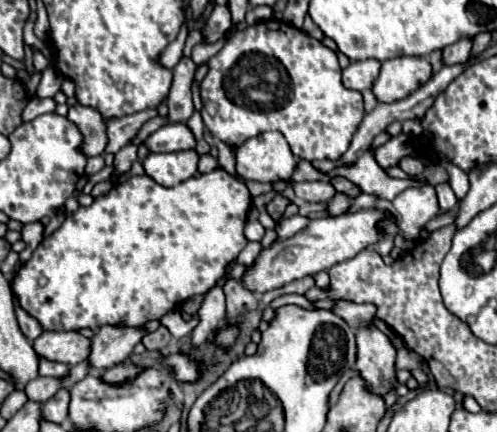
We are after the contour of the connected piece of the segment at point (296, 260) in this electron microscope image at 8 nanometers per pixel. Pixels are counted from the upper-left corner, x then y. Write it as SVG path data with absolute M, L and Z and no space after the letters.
M363 209L353 215L339 215L339 217L327 217L327 219L313 219L305 229L295 233L289 239L273 241L269 247L263 247L253 265L249 265L241 277L243 285L253 293L265 293L271 289L279 289L295 279L315 275L319 271L327 271L339 261L347 261L355 257L365 247L377 243L381 239L381 233L377 229L377 223L385 217L379 209Z

